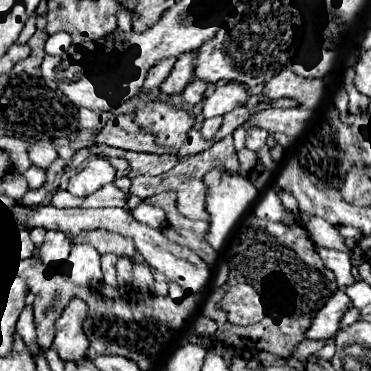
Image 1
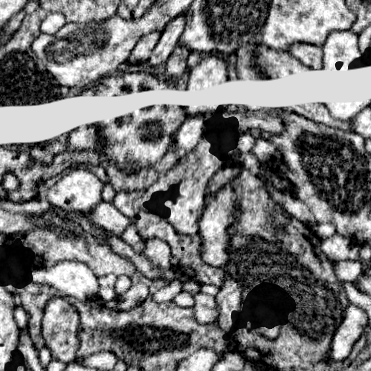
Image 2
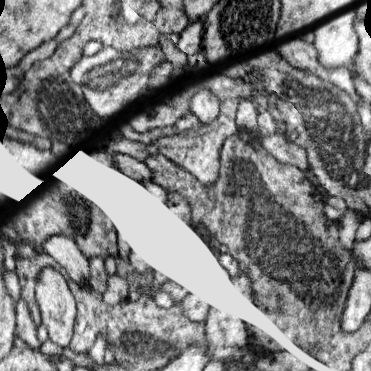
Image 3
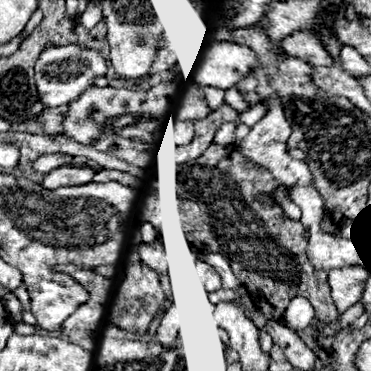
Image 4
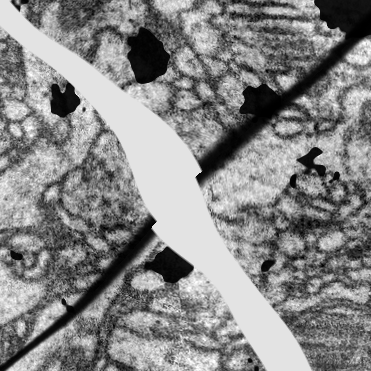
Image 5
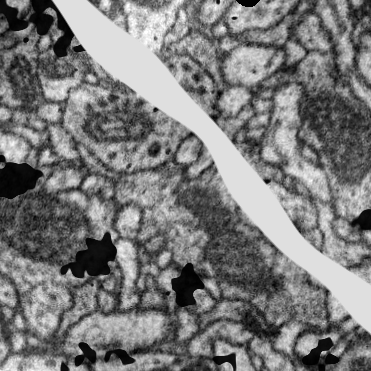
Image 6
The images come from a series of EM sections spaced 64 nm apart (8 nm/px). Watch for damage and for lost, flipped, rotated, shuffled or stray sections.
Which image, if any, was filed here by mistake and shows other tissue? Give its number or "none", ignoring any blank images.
5

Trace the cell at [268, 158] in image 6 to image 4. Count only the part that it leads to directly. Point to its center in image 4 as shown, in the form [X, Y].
[266, 146]

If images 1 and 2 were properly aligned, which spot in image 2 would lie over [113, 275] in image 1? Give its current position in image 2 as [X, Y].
[106, 290]

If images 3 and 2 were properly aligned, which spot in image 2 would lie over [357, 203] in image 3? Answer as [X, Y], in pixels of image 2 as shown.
[346, 233]

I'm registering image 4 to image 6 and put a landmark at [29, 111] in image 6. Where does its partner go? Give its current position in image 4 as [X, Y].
[21, 116]

